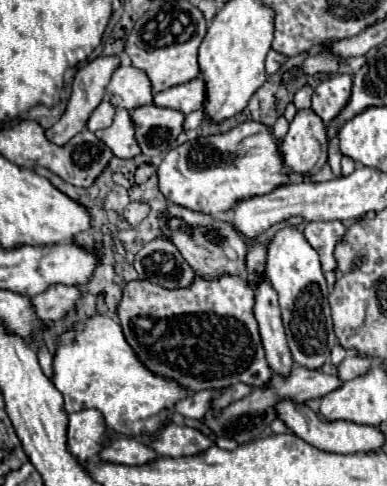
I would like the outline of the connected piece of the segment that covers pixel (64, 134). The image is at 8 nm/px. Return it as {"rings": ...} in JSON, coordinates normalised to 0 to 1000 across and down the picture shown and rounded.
{"rings":[[[297,111],[297,115],[256,115],[256,119],[245,119],[240,128],[230,128],[225,136],[214,136],[214,140],[194,152],[189,189],[183,189],[173,226],[168,226],[163,243],[158,243],[142,259],[132,259],[132,263],[121,267],[121,284],[127,284],[137,296],[147,296],[147,300],[173,296],[199,272],[209,272],[209,267],[225,259],[225,247],[230,247],[235,230],[240,230],[240,226],[256,218],[256,210],[266,206],[271,181],[276,181],[276,173],[282,173],[282,165],[287,165],[292,148],[302,144],[302,136],[307,136],[307,115],[302,115],[302,111]]]}

